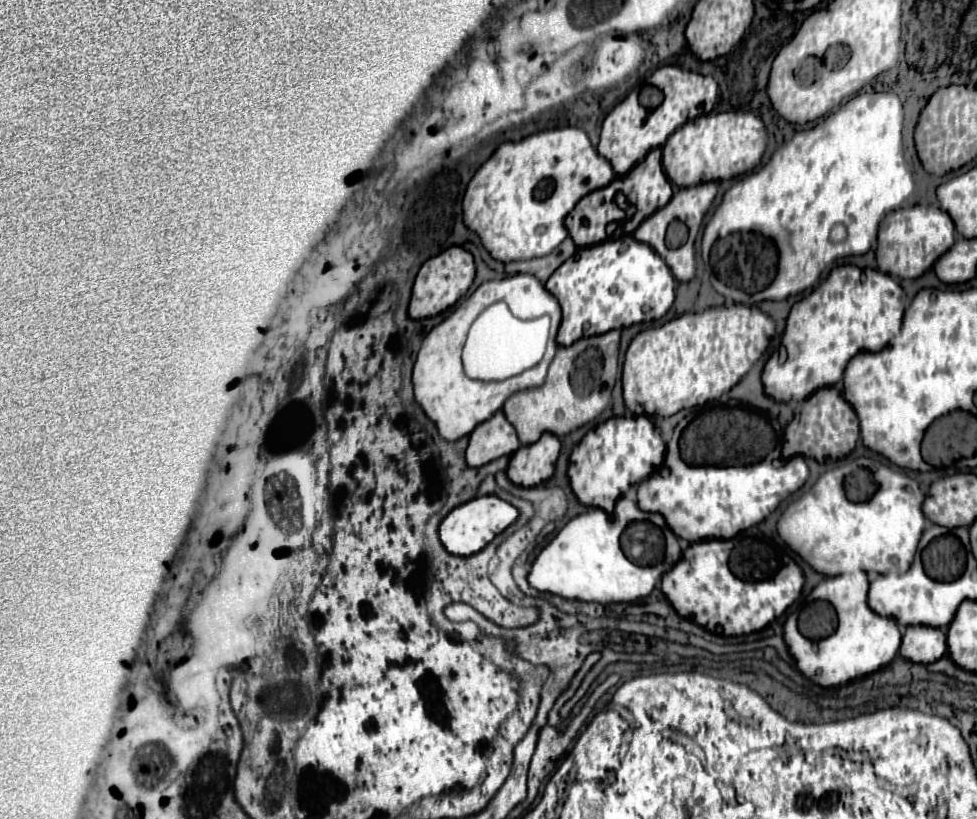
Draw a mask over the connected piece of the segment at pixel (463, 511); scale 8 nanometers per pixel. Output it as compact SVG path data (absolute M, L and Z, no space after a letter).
M480 496L480 498L472 498L460 506L456 506L442 522L440 522L440 540L444 544L444 548L454 554L454 556L470 556L478 550L482 550L496 534L500 534L504 528L508 528L514 520L518 518L518 510L504 502L498 496Z

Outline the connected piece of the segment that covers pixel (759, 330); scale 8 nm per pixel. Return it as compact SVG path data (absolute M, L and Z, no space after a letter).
M718 306L706 308L696 314L682 314L660 328L650 328L634 336L628 346L624 368L622 368L622 386L624 386L624 404L632 414L644 414L650 418L668 418L680 410L702 406L710 400L720 398L740 378L752 368L752 364L766 352L770 336L774 334L774 322L768 314L758 308L748 306Z

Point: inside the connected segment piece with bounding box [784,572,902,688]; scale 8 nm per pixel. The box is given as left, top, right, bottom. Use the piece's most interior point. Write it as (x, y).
(864, 643)

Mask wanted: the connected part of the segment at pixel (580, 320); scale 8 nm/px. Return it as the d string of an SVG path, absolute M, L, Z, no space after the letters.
M624 235L598 246L580 248L548 278L546 288L558 298L562 308L556 342L570 346L580 338L662 318L674 302L676 280L666 262L650 246Z

